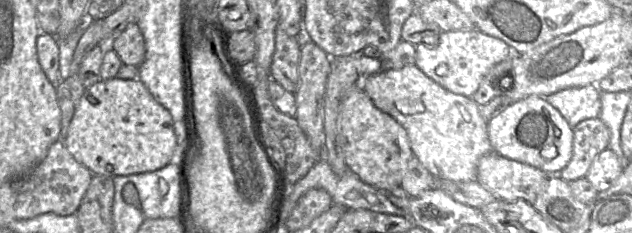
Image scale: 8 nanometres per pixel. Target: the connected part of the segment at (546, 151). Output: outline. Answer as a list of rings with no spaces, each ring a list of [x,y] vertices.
[[[531,95],[506,106],[489,121],[487,130],[494,152],[546,174],[558,175],[573,155],[573,129],[545,97]]]

